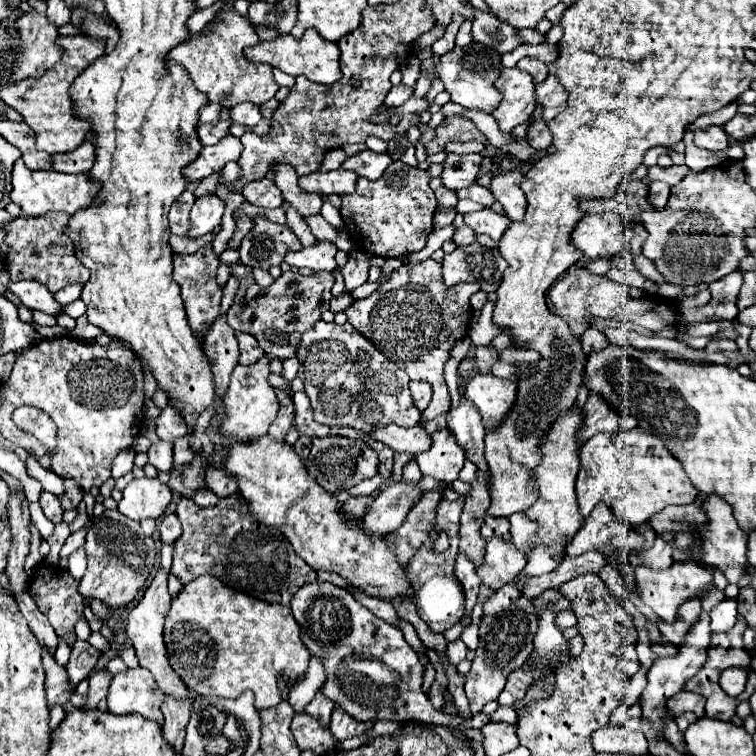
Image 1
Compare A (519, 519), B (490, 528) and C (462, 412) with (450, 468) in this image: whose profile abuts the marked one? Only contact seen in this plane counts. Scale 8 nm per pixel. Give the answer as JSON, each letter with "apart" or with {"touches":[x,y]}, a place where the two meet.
{"A":"apart","B":"apart","C":{"touches":[457,443]}}

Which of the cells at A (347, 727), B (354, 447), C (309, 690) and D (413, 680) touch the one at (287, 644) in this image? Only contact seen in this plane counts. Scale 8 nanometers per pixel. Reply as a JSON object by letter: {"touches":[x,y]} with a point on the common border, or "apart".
{"A":"apart","B":"apart","C":{"touches":[305,671]},"D":{"touches":[299,631]}}

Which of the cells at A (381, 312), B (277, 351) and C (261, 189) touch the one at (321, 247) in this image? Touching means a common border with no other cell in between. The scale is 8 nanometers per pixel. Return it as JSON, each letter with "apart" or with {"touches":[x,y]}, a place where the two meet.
{"A":"apart","B":{"touches":[325,270]},"C":"apart"}

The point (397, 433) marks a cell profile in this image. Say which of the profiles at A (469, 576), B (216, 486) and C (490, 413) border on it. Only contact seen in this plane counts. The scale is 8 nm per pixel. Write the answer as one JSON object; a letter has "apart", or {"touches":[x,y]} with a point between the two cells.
{"A":"apart","B":"apart","C":"apart"}

